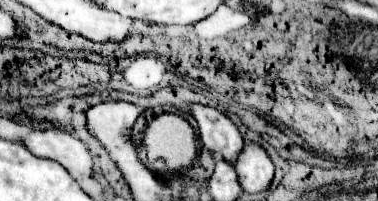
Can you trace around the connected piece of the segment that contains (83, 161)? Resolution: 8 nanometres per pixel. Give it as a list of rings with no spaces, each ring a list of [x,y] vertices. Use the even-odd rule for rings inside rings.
[[[34,128],[24,138],[24,146],[34,156],[56,160],[70,174],[94,176],[94,160],[88,148],[68,132],[54,128]]]

